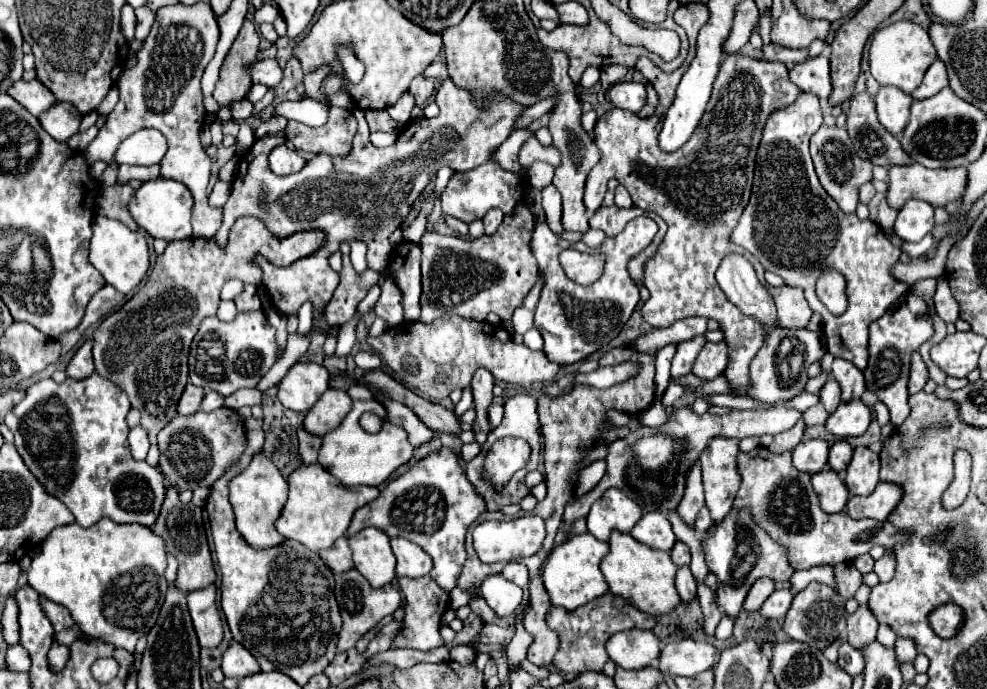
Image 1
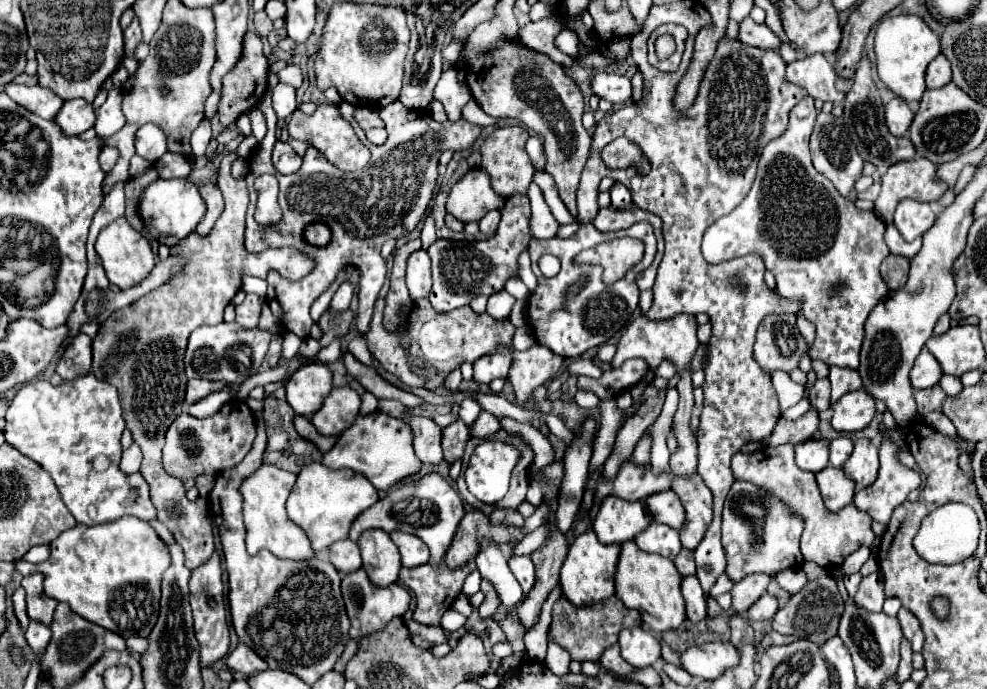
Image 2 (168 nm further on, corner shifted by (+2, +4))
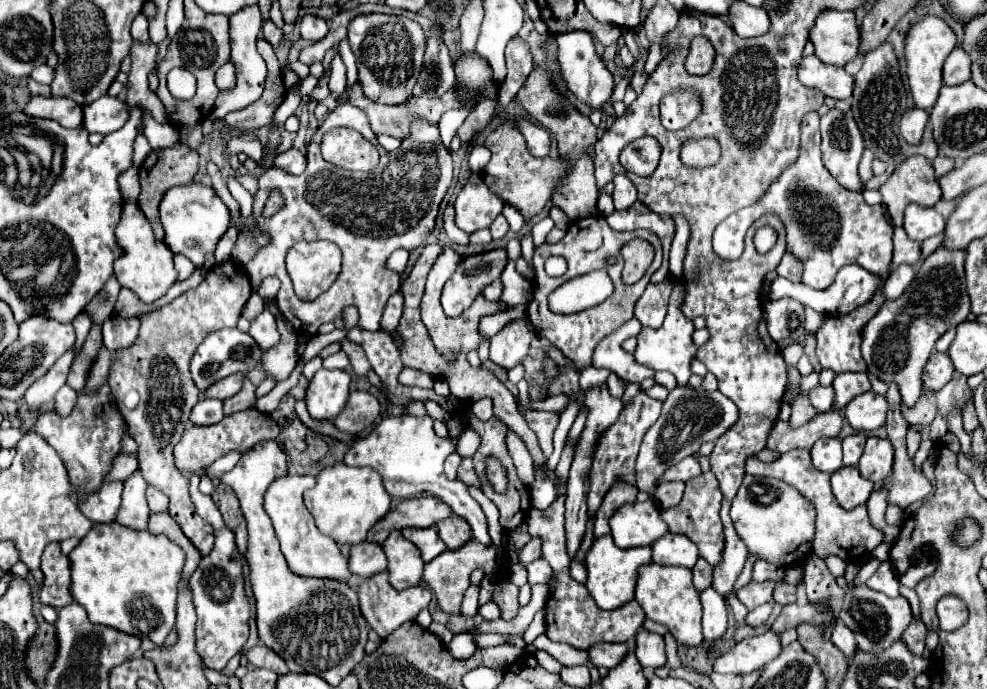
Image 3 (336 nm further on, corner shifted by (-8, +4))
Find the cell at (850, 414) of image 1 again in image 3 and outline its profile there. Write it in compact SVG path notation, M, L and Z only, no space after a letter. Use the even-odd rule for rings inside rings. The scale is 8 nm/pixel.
M868 391L858 395L846 405L844 417L856 431L872 431L884 425L886 411L888 411L888 403L884 395Z

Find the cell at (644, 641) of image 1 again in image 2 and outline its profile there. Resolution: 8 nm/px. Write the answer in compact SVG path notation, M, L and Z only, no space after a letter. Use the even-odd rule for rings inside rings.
M642 627L622 629L618 645L624 661L628 661L636 669L650 667L656 663L656 659L660 659L660 639L656 639L652 631L646 631Z

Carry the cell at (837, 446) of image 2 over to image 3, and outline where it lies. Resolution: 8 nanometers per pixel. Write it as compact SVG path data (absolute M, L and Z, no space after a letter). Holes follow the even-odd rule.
M854 433L854 435L850 435L842 441L842 445L844 445L844 465L858 465L858 459L864 451L864 443L866 443L866 435L862 435L862 433Z

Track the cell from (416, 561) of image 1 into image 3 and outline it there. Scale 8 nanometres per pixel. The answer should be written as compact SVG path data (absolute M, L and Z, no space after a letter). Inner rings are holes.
M410 527L410 529L402 529L402 535L420 549L424 563L430 563L434 557L438 557L446 549L444 541L438 537L436 527L428 527L428 529Z

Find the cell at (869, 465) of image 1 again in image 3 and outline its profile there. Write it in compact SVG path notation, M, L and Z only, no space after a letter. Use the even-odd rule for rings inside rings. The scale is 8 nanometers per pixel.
M868 437L858 467L860 467L860 473L864 479L878 485L890 475L892 461L894 461L892 443L888 443L888 439Z

